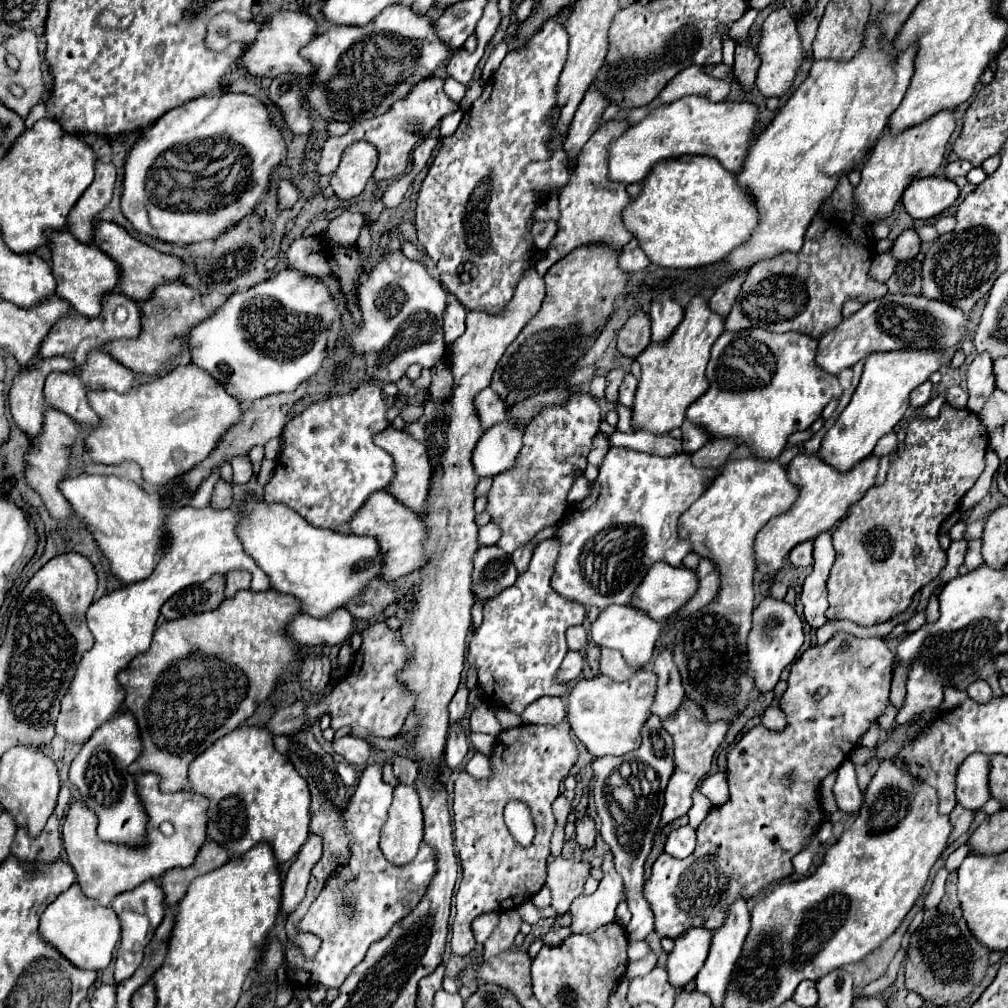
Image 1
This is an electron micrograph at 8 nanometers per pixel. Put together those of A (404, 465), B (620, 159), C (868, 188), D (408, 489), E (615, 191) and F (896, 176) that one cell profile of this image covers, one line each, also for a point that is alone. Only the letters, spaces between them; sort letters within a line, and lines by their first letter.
A D
B
C F
E

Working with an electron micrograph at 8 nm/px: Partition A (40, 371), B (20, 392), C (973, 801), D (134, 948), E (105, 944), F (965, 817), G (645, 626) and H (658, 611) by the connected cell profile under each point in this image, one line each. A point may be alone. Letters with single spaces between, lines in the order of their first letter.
A B
C
D
E
F
G
H

